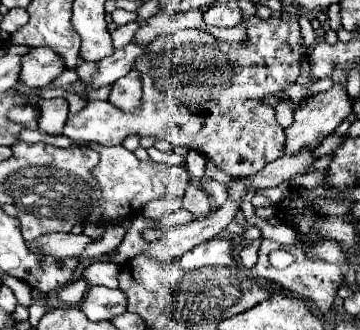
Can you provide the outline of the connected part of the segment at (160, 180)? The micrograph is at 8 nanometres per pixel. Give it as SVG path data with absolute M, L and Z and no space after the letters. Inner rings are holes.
M92 145L100 153L100 163L94 169L94 177L100 183L102 189L102 199L94 205L88 221L98 223L98 221L112 221L120 215L130 215L136 213L142 205L146 205L152 199L164 199L164 197L182 197L186 185L188 185L188 171L186 167L170 167L154 161L140 161L136 155L122 145L116 147L102 147L102 145Z

